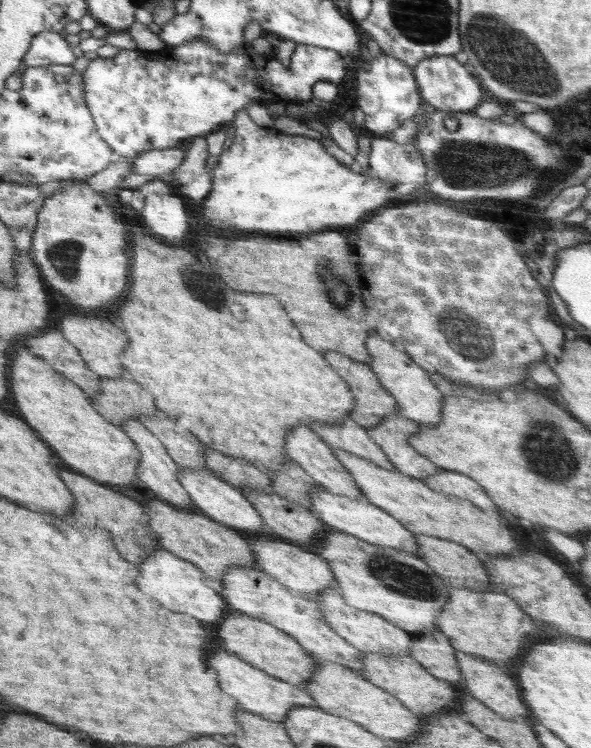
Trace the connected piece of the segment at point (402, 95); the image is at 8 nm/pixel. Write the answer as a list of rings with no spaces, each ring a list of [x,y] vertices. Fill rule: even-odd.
[[[365,49],[360,60],[352,65],[357,72],[357,104],[365,114],[364,126],[374,134],[386,136],[404,121],[413,118],[414,113],[421,108],[423,101],[419,87],[412,70],[403,60],[383,51],[379,56],[371,56]]]

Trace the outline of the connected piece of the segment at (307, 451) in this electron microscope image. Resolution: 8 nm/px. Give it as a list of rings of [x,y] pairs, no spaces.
[[[294,428],[288,438],[284,438],[284,450],[286,455],[298,463],[308,475],[330,494],[340,495],[350,499],[362,499],[362,491],[356,484],[354,477],[336,459],[334,450],[331,449],[314,431],[310,428]]]

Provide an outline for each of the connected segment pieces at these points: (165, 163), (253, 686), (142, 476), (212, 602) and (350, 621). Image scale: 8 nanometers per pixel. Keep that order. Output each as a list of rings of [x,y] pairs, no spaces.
[[[178,144],[173,148],[139,153],[136,155],[135,160],[131,160],[133,163],[131,164],[132,172],[153,178],[162,178],[164,175],[170,174],[174,167],[178,167],[182,163],[186,150],[186,147]]]
[[[216,650],[212,656],[210,656],[210,666],[216,668],[216,674],[218,674],[218,680],[220,680],[220,688],[222,692],[230,694],[232,698],[236,698],[236,702],[254,714],[260,715],[262,718],[266,718],[272,722],[284,722],[286,714],[296,708],[296,706],[308,706],[308,708],[316,708],[316,703],[312,700],[312,697],[302,687],[294,686],[280,680],[280,678],[274,678],[270,674],[266,674],[264,670],[260,670],[252,664],[246,664],[242,662],[240,658],[236,656],[230,656],[222,650]]]
[[[126,420],[120,424],[122,430],[134,441],[140,451],[140,464],[136,468],[136,477],[141,480],[144,491],[152,490],[157,498],[180,508],[180,510],[199,511],[190,499],[190,495],[180,485],[176,474],[182,469],[167,453],[165,446],[138,420]]]
[[[160,548],[156,550],[156,554],[146,558],[146,562],[140,566],[140,580],[136,584],[140,586],[140,590],[144,590],[144,594],[156,598],[164,608],[190,614],[198,620],[216,626],[232,610],[220,593],[206,585],[205,578],[206,575],[202,570],[192,562],[182,560],[180,557],[176,558],[176,555]]]
[[[338,589],[324,590],[318,596],[318,602],[324,619],[328,621],[330,628],[339,634],[344,640],[347,640],[355,646],[360,652],[368,654],[382,654],[384,656],[409,656],[410,644],[412,644],[411,633],[394,626],[385,618],[378,614],[358,610],[350,606],[344,599]]]

